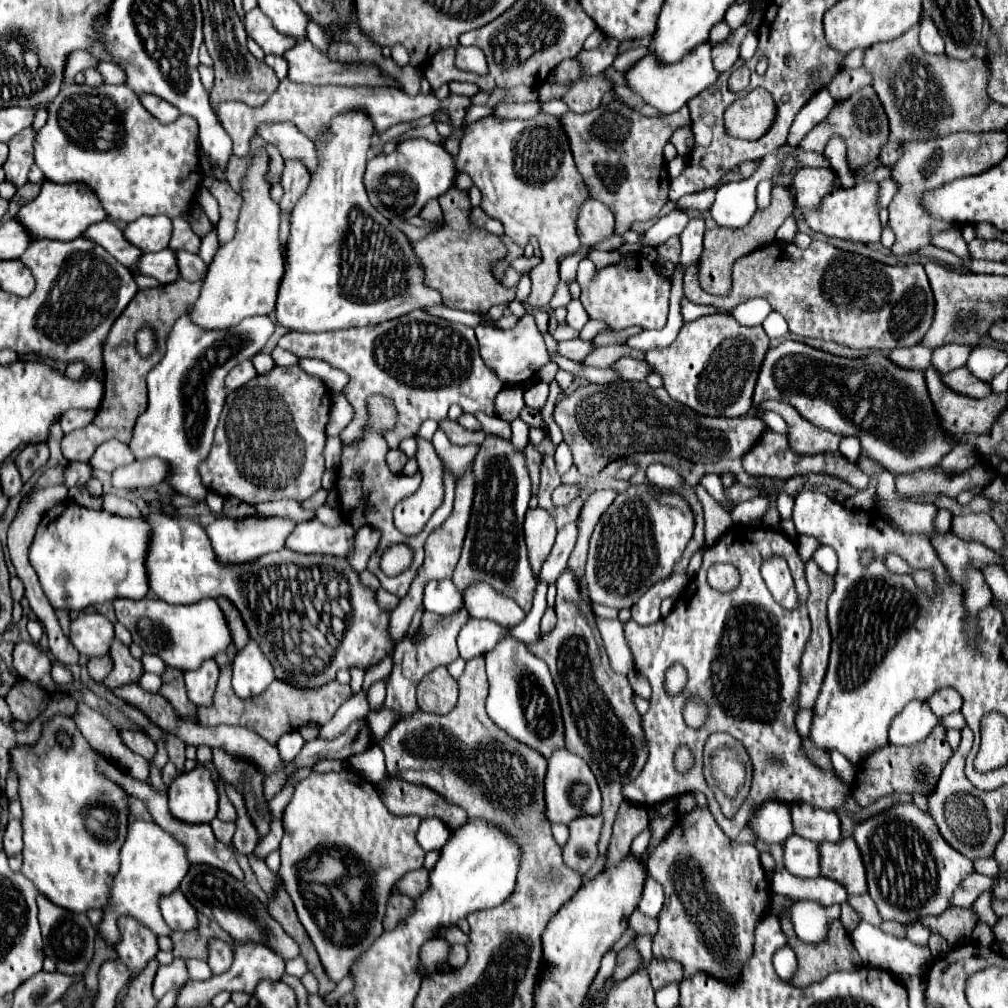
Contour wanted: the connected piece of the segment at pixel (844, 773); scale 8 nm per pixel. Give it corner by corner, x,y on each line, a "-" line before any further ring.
832,751
830,759
832,759
832,765
834,765
838,777
842,777
844,781
848,781
848,785
852,785
854,777
856,777
856,765
852,761
848,761
846,757
842,757
838,751

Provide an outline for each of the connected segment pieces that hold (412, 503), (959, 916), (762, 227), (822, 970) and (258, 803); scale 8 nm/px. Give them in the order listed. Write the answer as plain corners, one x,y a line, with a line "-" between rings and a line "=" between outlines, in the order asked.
420,441
416,459
420,473
424,475
422,485
414,495
402,499
394,509
394,523
404,535
416,535
444,499
444,467
430,441
=
948,907
942,915
922,917
920,923
928,927
932,933
940,933
950,947
958,943
968,943
972,937
972,929
976,925
976,915
972,909
=
772,187
772,201
768,209
758,209
754,217
748,221
748,225
730,229
730,227
710,227
704,235
704,253
700,259
700,285
704,285
704,291
712,295
726,295
730,289
730,269
736,259
742,255
748,255
754,251
760,243
772,241
776,235
776,229
786,221
786,217
794,211
794,199
788,187
=
776,891
770,893
770,913
772,913
772,915
778,915
778,919
780,919
780,923
782,923
782,931
784,931
786,937
788,937
788,945
794,949
794,953
796,953
796,957
798,957
798,971
796,971
796,975
794,975
792,981
790,981
792,985
796,985
796,987
808,987
808,985
812,985
812,983
818,983
820,979
824,979
826,975
830,975
830,973
834,973
834,971
854,971
854,969
858,969
858,967
862,965
862,963
860,963
860,957
858,957
858,951
854,949
854,945
852,945
848,933
844,931
844,927
842,927
842,923
840,923
840,919
836,919
836,921
830,923
828,933
826,933
826,939
820,941
820,943
816,943
816,945
804,943
802,939
798,939
798,935
794,933
792,921
788,919
788,917
790,917
790,915
788,915
788,909
790,909
792,905
794,905
794,901
792,901
790,897
780,895
780,893
776,893
=
212,749
212,763
220,771
222,779
244,795
244,805
258,831
258,837
268,835
270,813
266,809
266,799
262,793
264,777
256,771
256,767
250,767
248,761
232,759
232,755
222,749

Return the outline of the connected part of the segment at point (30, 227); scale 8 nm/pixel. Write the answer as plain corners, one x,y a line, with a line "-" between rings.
52,181
42,183
40,195
32,201
20,207
16,221
26,229
28,237
32,241
42,239
56,239
56,241
72,241
82,235
92,223
98,223
106,217
104,209
100,207
100,201
96,199
96,193
82,183
70,183
70,185
58,185

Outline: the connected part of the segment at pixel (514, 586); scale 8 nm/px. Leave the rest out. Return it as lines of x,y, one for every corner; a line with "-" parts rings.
486,437
474,457
472,473
476,481
476,493
462,557
458,561
460,591
464,591
472,581
486,581
494,589
508,593
508,597
512,597
528,613
532,609
538,581
528,559
522,531
524,515
532,495
524,449
518,451
510,441
500,437

